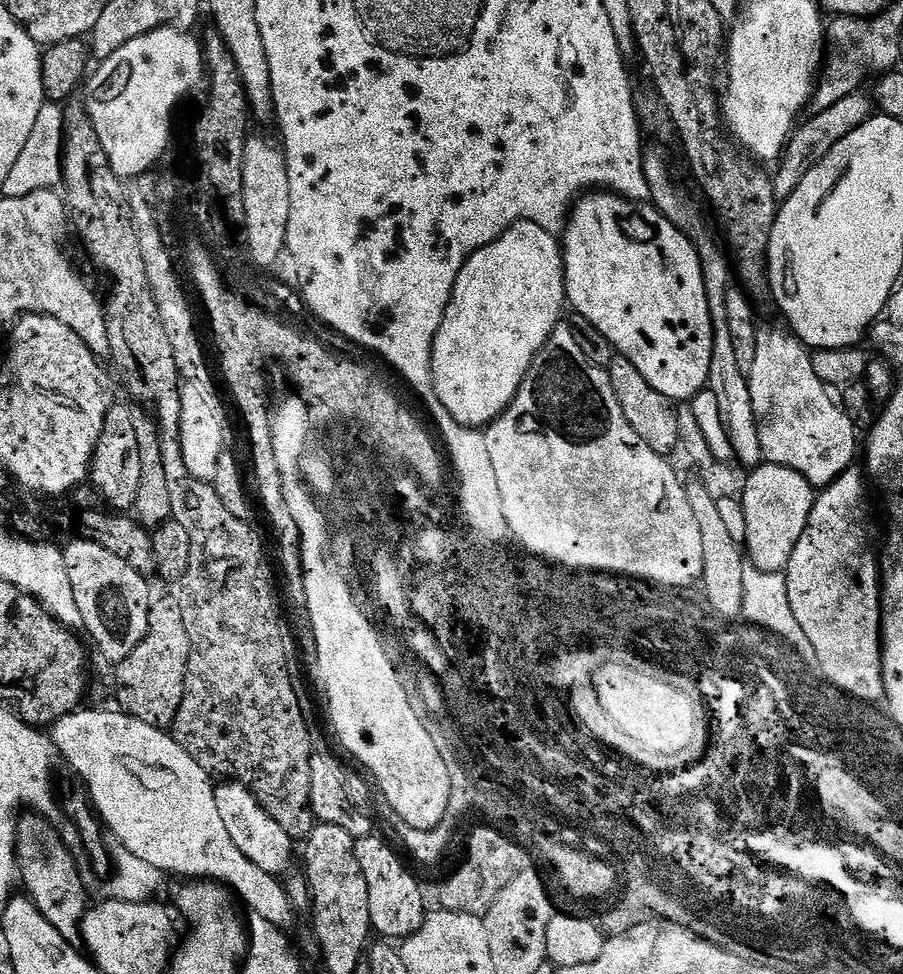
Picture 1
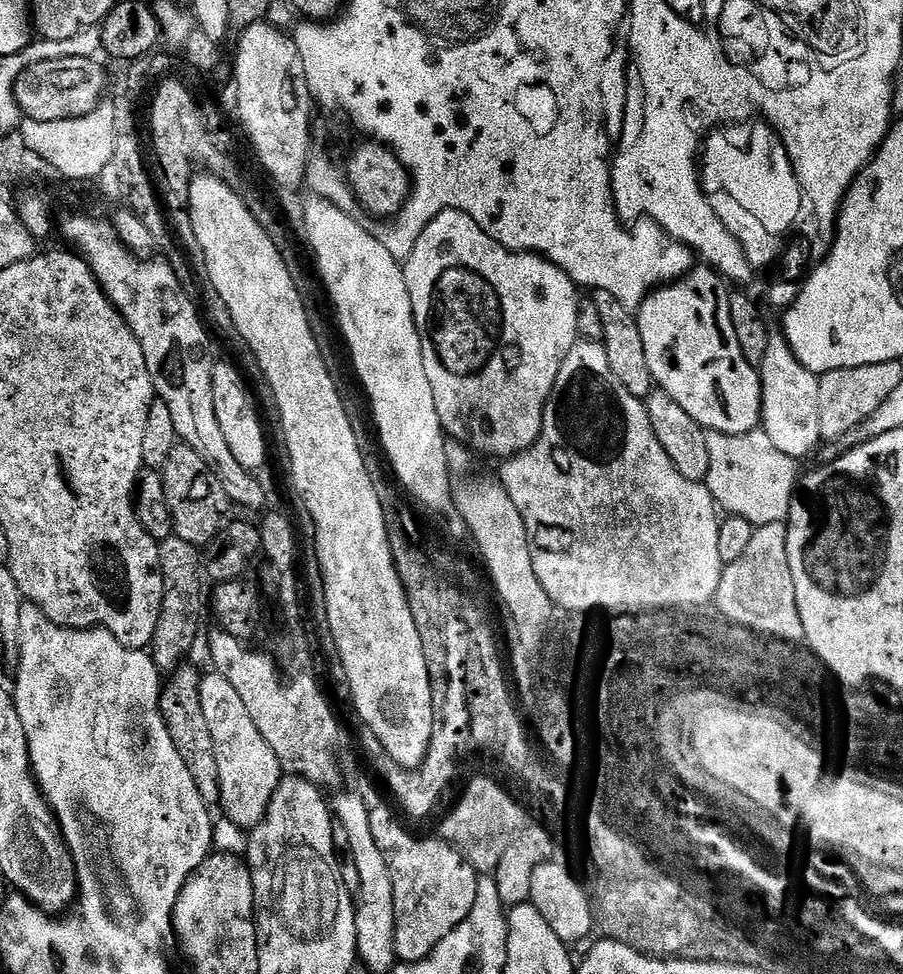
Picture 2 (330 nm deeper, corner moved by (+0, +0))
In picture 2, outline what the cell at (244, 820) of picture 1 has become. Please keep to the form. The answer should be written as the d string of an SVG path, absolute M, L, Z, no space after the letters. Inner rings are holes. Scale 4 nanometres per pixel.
M209 673L201 677L199 698L202 700L202 712L217 755L220 810L223 817L240 828L251 830L265 817L269 803L284 779L284 771L278 762L278 756L251 721L250 714L234 686L220 673Z

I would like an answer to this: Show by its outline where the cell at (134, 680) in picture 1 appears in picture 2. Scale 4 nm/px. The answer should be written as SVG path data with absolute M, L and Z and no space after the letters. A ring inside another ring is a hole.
M192 662L181 664L163 681L160 709L166 722L166 730L170 730L170 738L174 738L178 754L182 754L182 762L186 762L190 778L194 778L194 786L198 786L198 794L202 794L209 806L216 806L220 803L218 761L214 752L214 741L202 712L202 700L199 698L201 677L201 670L196 669Z

